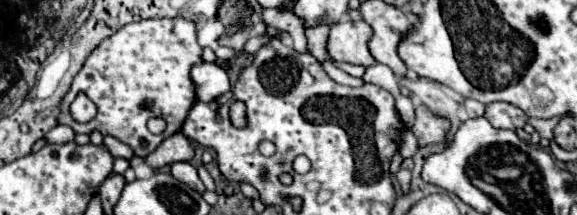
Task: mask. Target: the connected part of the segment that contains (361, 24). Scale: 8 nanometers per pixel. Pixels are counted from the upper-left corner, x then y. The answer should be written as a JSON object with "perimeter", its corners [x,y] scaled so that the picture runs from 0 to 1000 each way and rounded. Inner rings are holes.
{"perimeter":[[[596,88],[572,126],[568,247],[589,293],[610,293],[641,312],[652,274],[641,256],[638,191],[645,181],[645,126],[634,98]]]}

